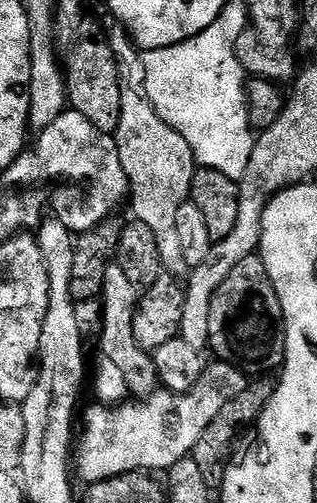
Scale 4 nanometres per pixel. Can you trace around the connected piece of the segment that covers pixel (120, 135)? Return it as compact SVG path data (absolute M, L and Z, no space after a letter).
M121 25L107 27L107 43L113 49L117 61L117 73L121 81L121 121L115 130L115 144L121 157L121 169L125 169L129 188L129 207L135 210L134 218L149 225L157 240L157 253L161 253L163 270L168 275L183 277L189 269L177 234L177 209L188 202L191 182L197 170L195 154L189 149L189 141L170 127L153 109L149 93L145 89L145 65L140 48Z

